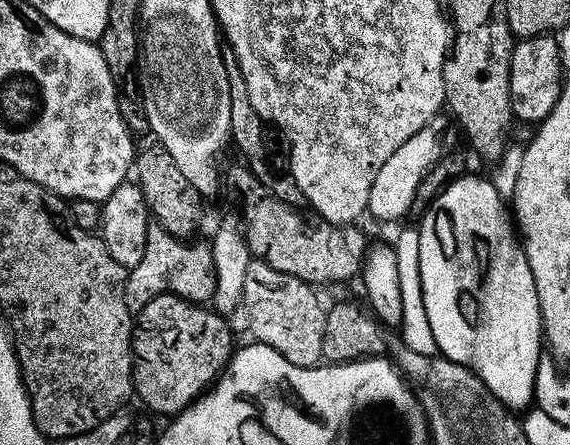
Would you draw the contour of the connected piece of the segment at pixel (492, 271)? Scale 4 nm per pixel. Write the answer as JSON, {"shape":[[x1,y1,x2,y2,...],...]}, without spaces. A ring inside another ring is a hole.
{"shape":[[469,174,467,176,459,176,456,180,448,181,448,184,436,197,432,200,431,204,427,208,423,209,422,216,424,221,418,224,420,229,420,237,418,238,418,266,420,267,420,273,422,274,422,302,426,302,426,318,430,318,430,330,434,330,434,342,436,343,439,355,444,356,447,360,452,360,455,364,461,364,470,369,470,371,476,375,478,379,485,386,497,396,497,398,505,404,510,410,517,410,516,408,527,409,529,405,533,403,533,392,535,390,535,372,538,370,538,364,542,357,542,351,540,351,540,340,542,344,542,337,544,336,544,325,540,322,540,307,538,306,538,290,534,286,534,274,530,274,530,262,526,258,521,241,518,239,517,229,514,227,513,217,510,215,509,209,506,207,506,201,500,197,498,190,494,190,491,179,485,178,480,174]]}

